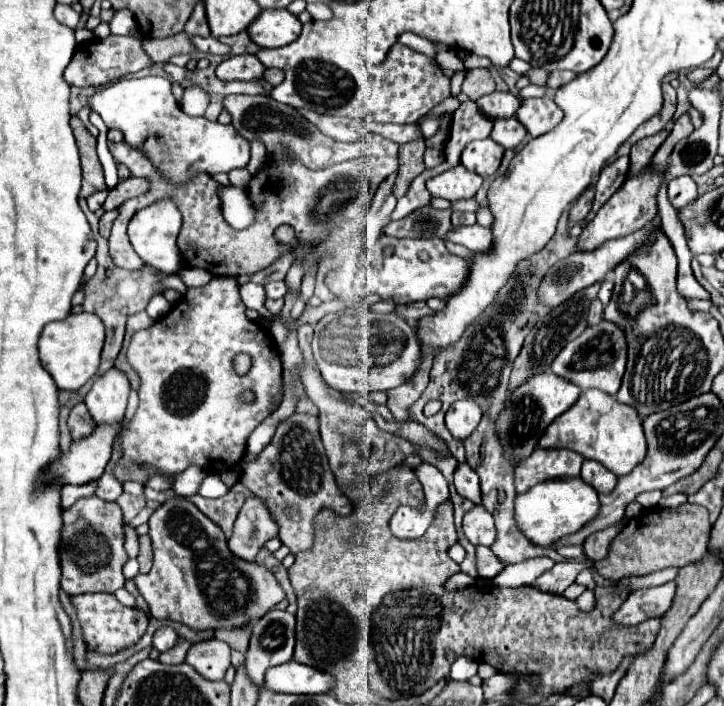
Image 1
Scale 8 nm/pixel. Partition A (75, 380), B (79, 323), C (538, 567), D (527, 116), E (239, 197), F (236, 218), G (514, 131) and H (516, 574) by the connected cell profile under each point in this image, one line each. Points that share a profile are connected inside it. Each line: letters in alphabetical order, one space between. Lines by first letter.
A B
C H
D
E F
G

